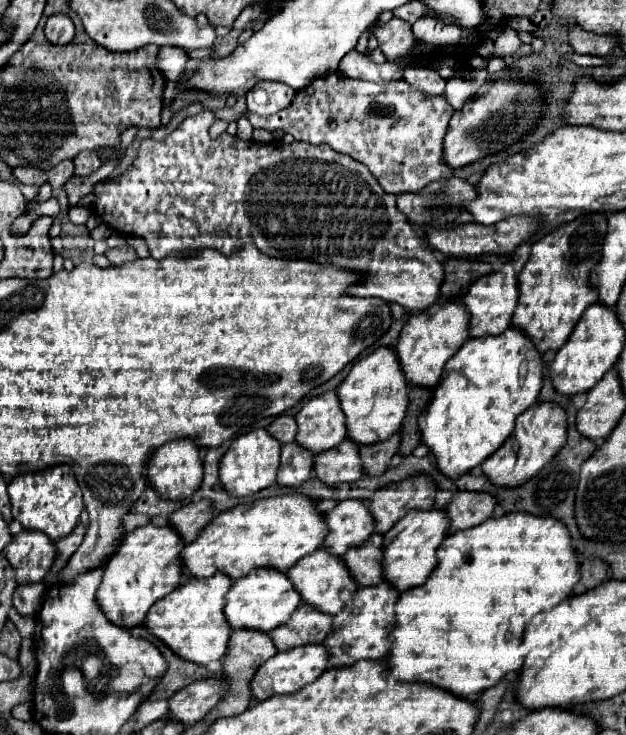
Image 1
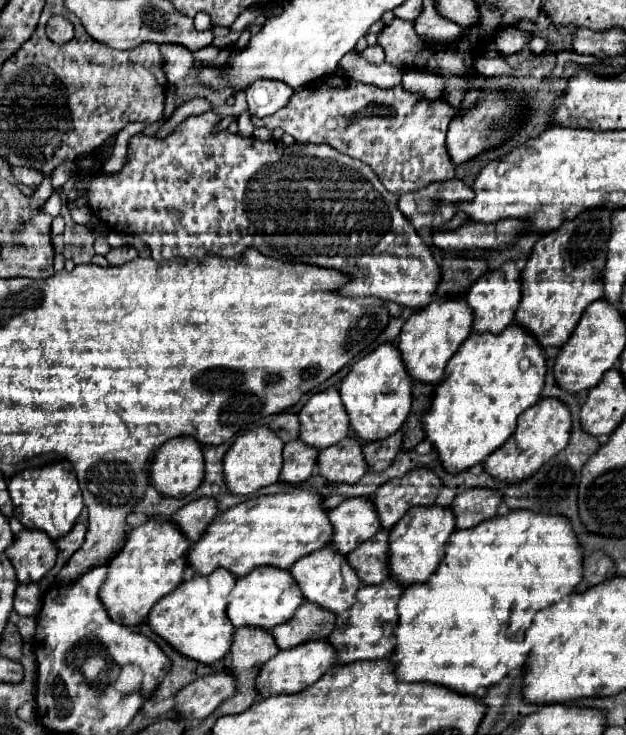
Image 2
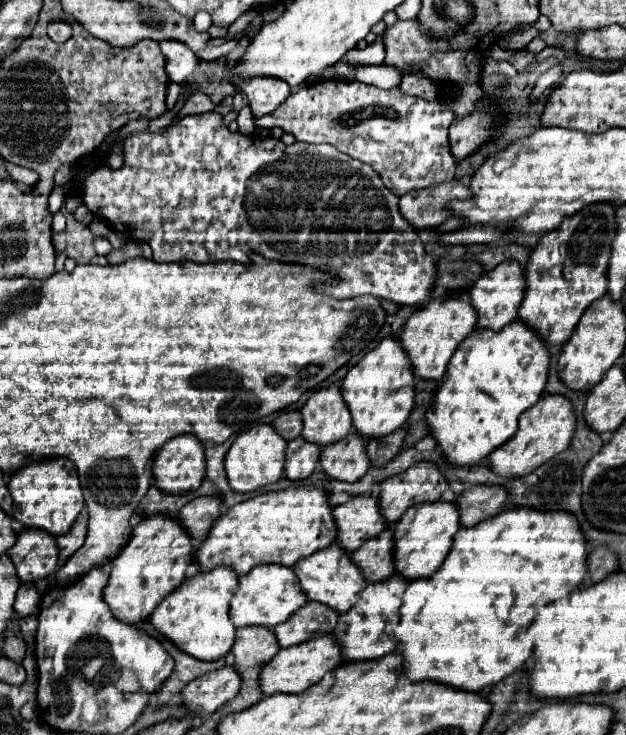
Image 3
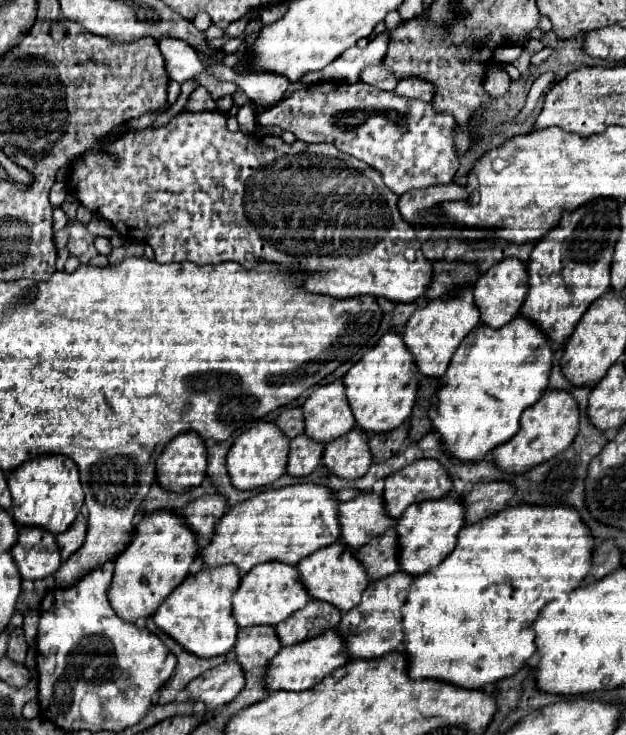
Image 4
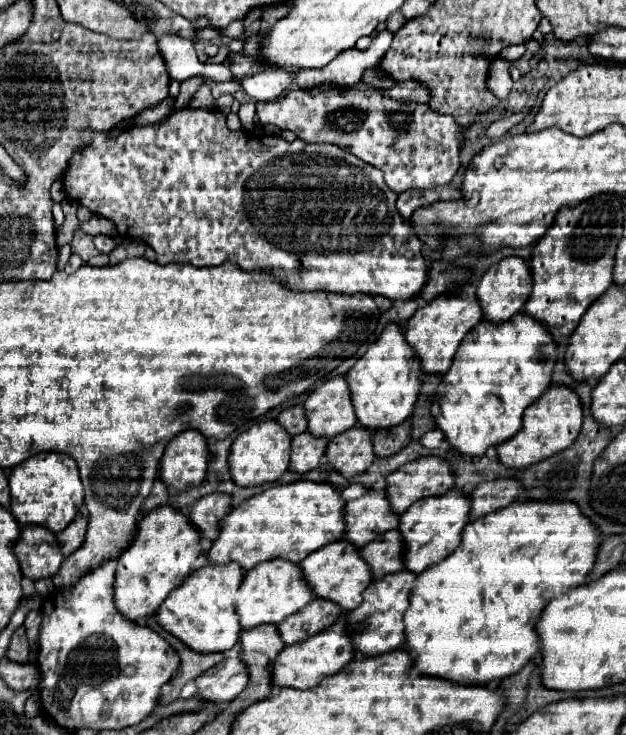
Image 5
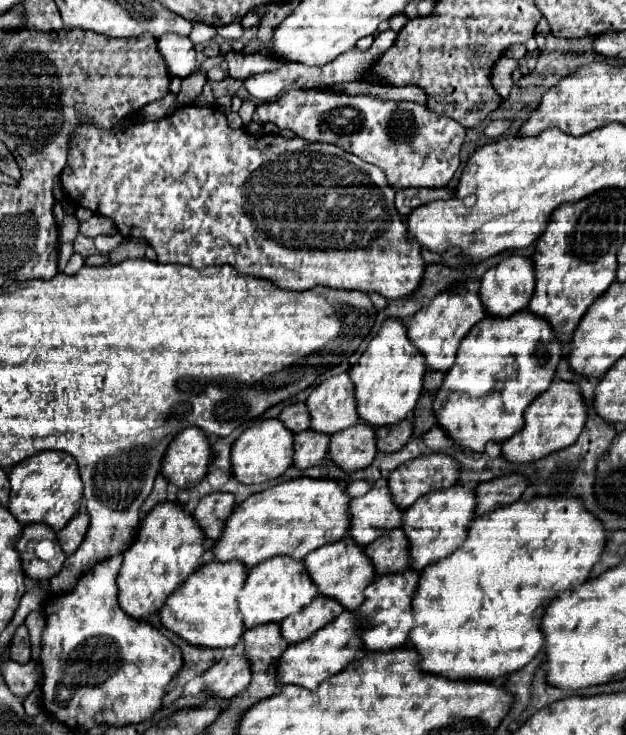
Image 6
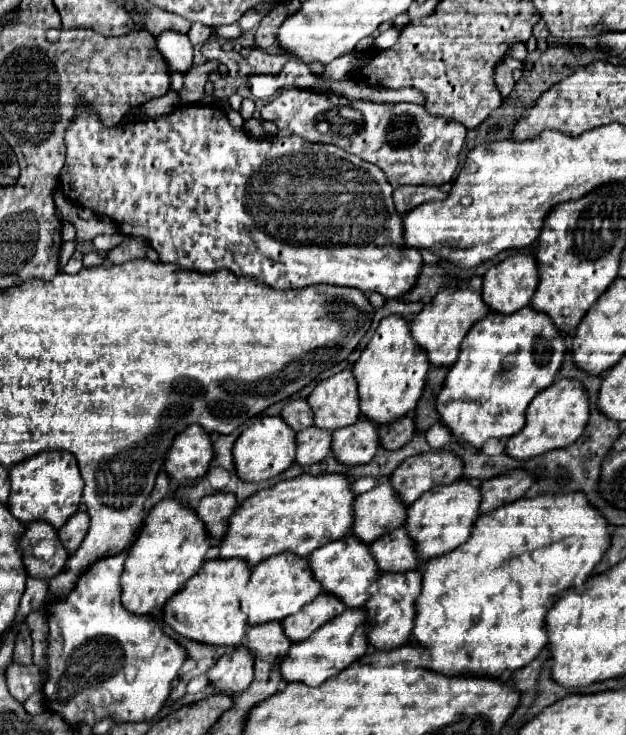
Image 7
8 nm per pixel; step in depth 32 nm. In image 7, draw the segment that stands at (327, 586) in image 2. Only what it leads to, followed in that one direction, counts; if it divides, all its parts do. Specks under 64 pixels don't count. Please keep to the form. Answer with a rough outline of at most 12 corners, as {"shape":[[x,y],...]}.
{"shape":[[354,534],[310,560],[324,592],[364,606],[380,578],[370,544]]}

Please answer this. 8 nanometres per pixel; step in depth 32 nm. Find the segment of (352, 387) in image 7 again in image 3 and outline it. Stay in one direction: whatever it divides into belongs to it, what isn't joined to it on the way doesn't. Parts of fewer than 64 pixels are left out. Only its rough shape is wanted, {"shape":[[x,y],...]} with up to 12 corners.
{"shape":[[340,386],[314,390],[302,408],[302,436],[326,446],[352,430]]}

